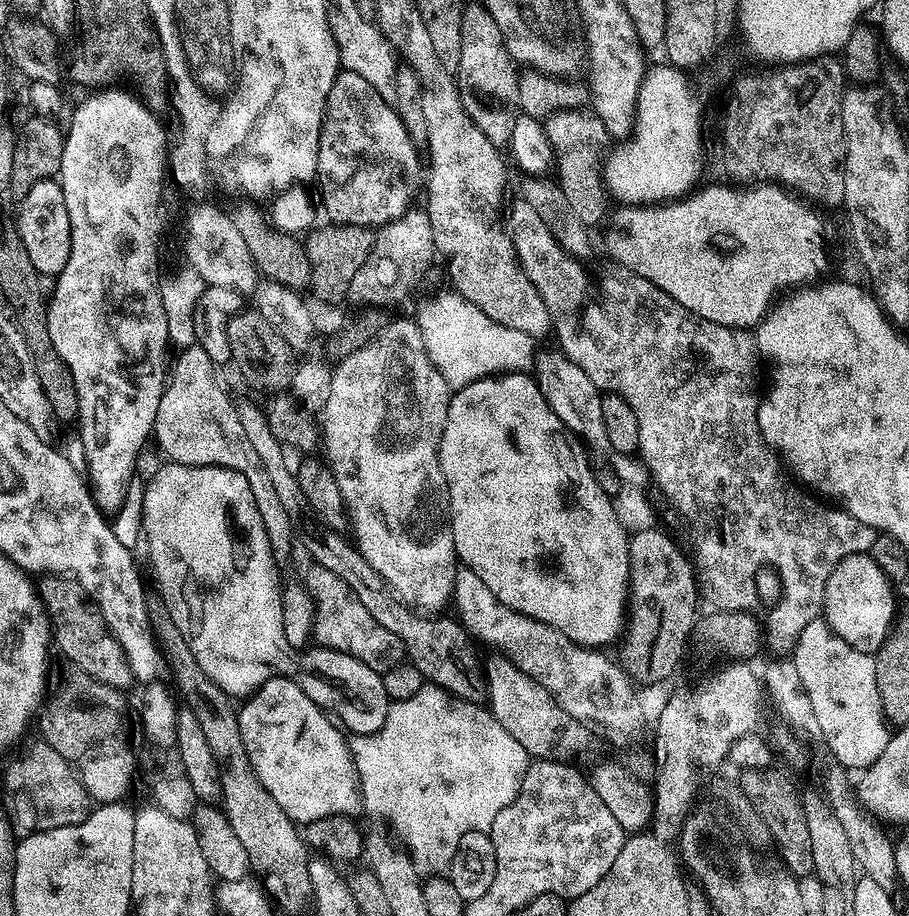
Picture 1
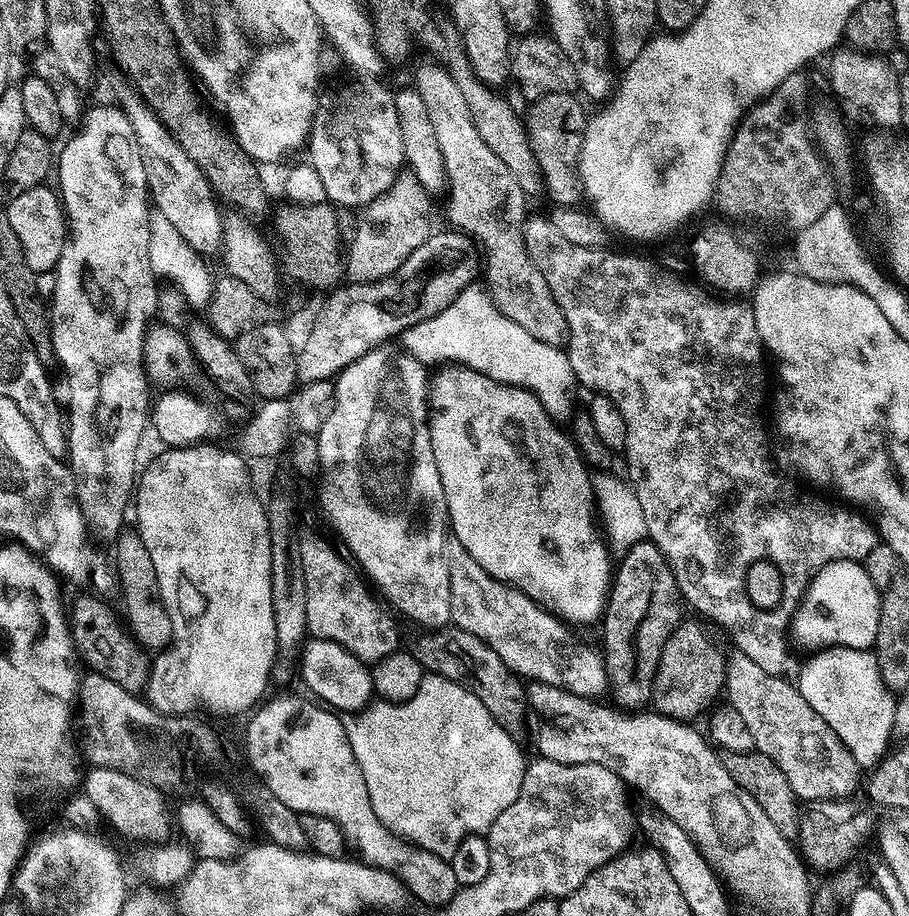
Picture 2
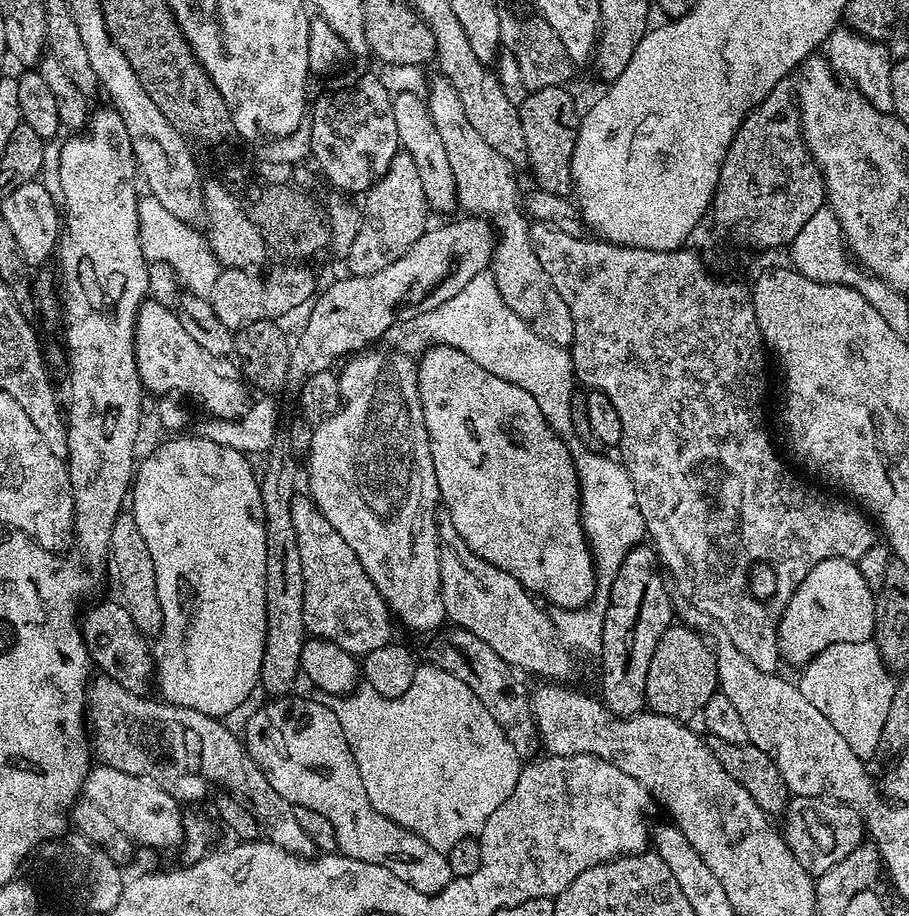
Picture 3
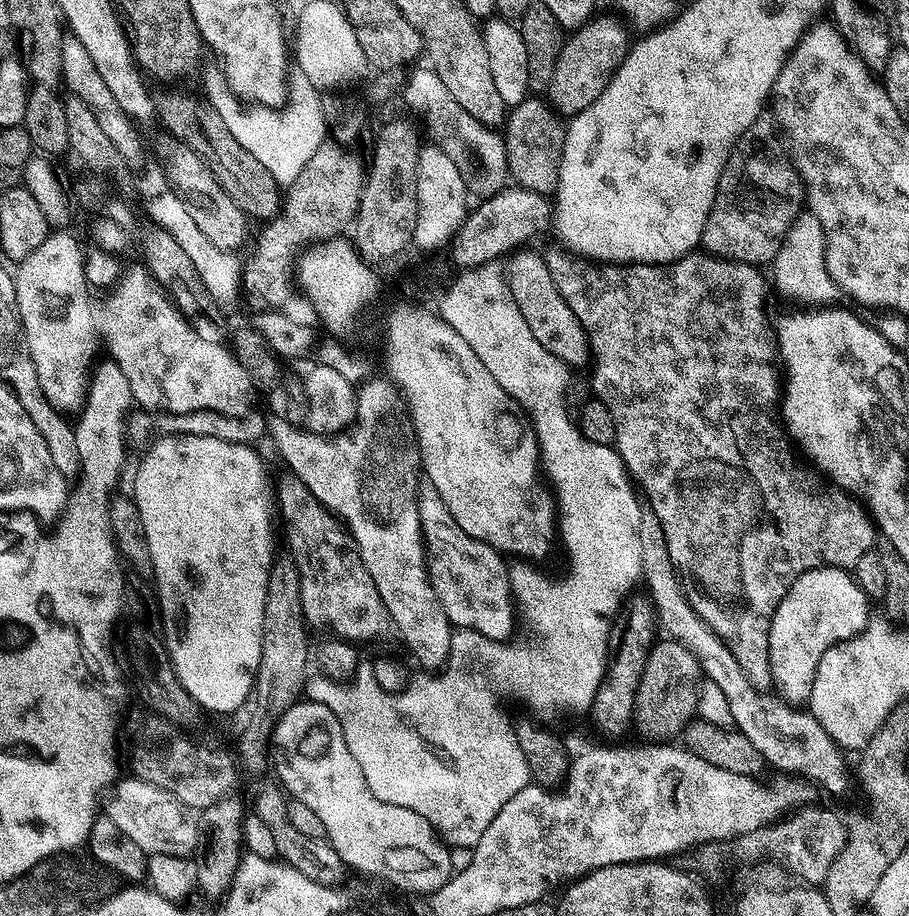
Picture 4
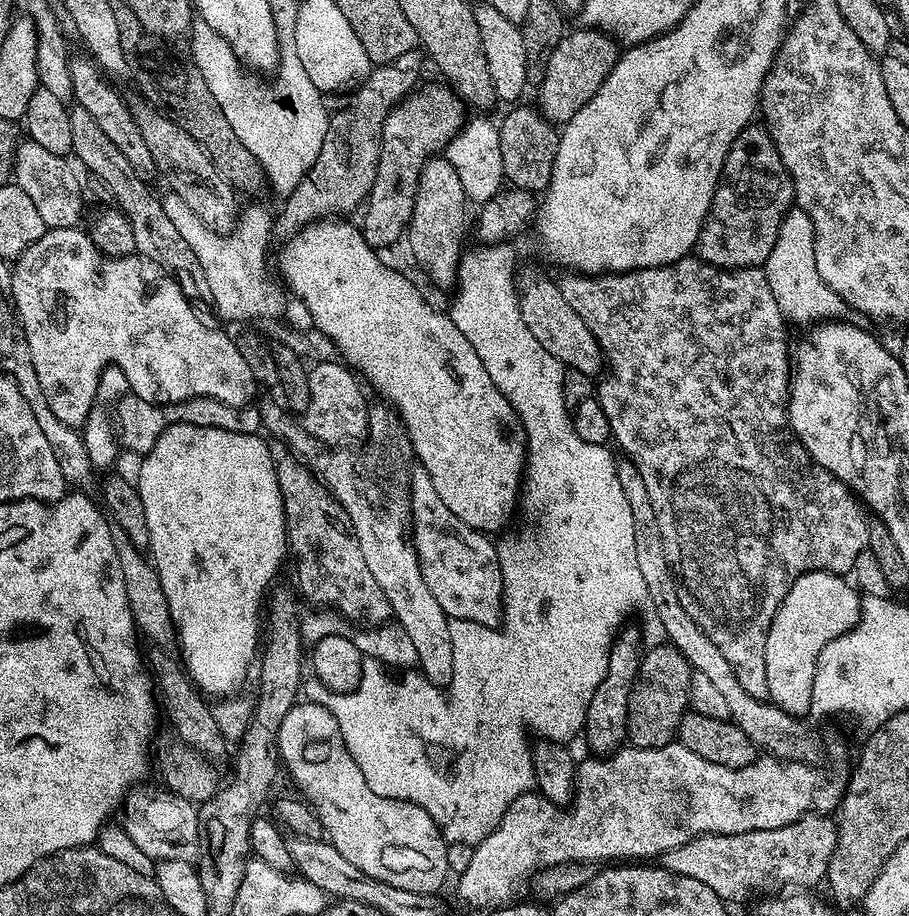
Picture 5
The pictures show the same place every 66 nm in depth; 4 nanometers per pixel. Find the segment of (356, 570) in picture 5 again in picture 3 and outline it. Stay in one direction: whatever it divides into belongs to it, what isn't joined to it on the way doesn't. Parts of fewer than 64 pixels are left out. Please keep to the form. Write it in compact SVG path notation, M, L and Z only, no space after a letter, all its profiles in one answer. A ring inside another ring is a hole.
M296 494L290 502L291 521L298 540L298 553L305 578L305 626L315 639L337 644L355 658L363 658L393 643L394 617L382 594L366 574L362 562L346 546L346 538L326 522L307 494Z

